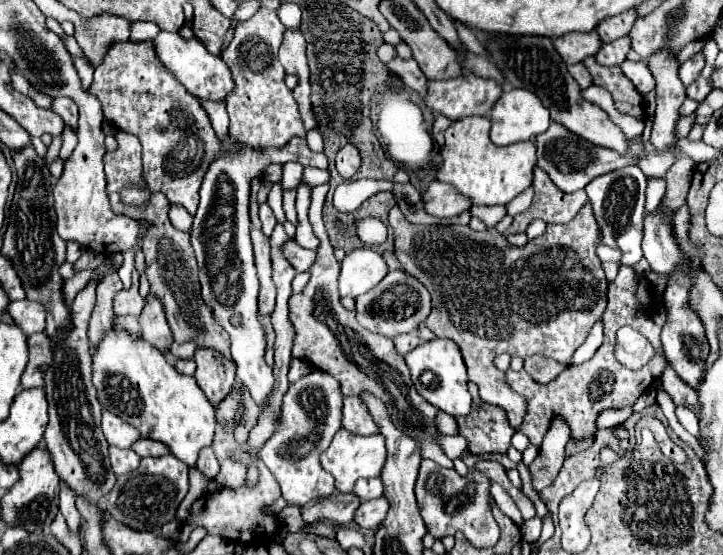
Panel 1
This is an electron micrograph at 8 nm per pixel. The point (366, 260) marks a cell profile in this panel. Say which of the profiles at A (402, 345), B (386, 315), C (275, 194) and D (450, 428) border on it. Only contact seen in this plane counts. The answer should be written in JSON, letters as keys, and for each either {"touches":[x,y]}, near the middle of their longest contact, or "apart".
{"A":"apart","B":{"touches":[373,286]},"C":"apart","D":"apart"}

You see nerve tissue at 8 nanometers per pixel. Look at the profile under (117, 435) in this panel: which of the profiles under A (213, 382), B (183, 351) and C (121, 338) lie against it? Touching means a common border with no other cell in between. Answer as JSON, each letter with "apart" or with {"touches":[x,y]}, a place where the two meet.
{"A":"apart","B":"apart","C":{"touches":[124,420]}}

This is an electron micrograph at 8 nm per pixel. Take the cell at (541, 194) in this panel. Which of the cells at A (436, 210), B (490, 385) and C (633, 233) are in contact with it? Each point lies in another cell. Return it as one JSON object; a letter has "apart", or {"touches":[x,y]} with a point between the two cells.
{"A":"apart","B":{"touches":[571,220]},"C":{"touches":[587,195]}}

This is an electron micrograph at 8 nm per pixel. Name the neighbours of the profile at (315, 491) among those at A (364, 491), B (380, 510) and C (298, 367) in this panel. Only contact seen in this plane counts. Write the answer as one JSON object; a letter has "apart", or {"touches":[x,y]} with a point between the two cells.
{"A":"apart","B":"apart","C":{"touches":[303,377]}}

